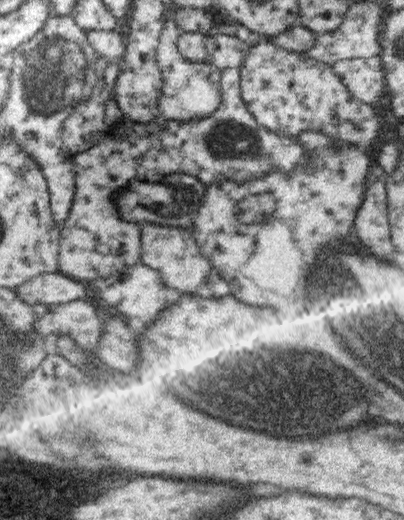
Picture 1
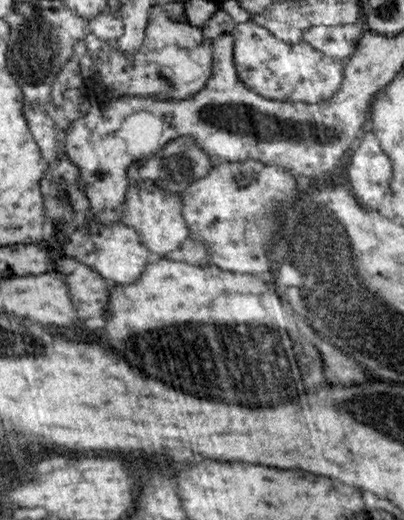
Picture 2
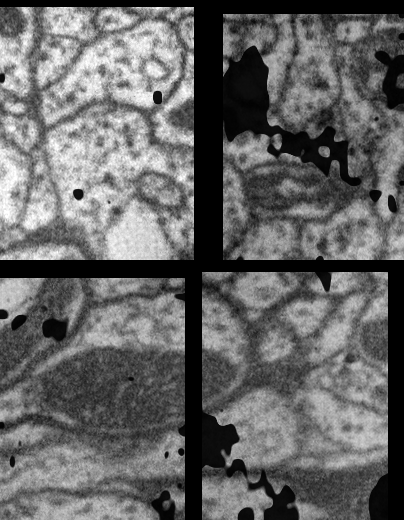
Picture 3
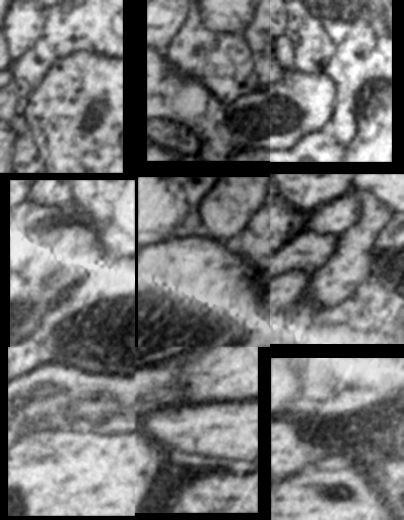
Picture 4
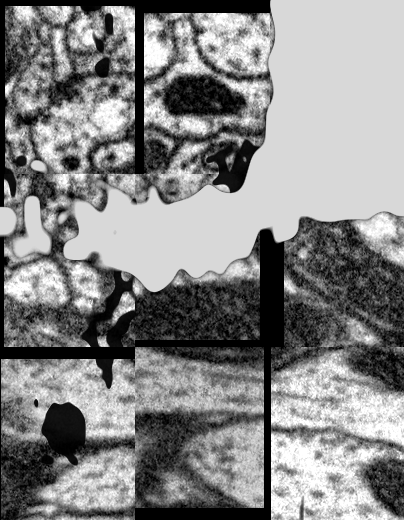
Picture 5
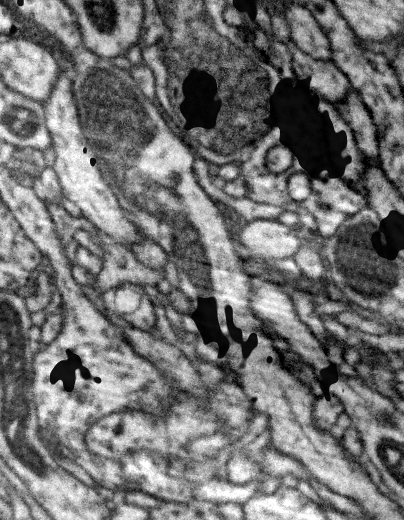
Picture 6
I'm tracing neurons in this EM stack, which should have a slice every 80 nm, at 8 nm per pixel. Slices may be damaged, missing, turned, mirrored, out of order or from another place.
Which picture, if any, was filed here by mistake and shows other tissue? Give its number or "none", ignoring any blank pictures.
6

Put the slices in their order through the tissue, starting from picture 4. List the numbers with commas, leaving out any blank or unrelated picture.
4, 3, 1, 5, 2

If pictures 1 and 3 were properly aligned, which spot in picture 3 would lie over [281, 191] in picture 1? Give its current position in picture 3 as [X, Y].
[132, 170]

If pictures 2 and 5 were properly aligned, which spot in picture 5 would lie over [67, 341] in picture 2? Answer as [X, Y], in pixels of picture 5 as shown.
[61, 325]

